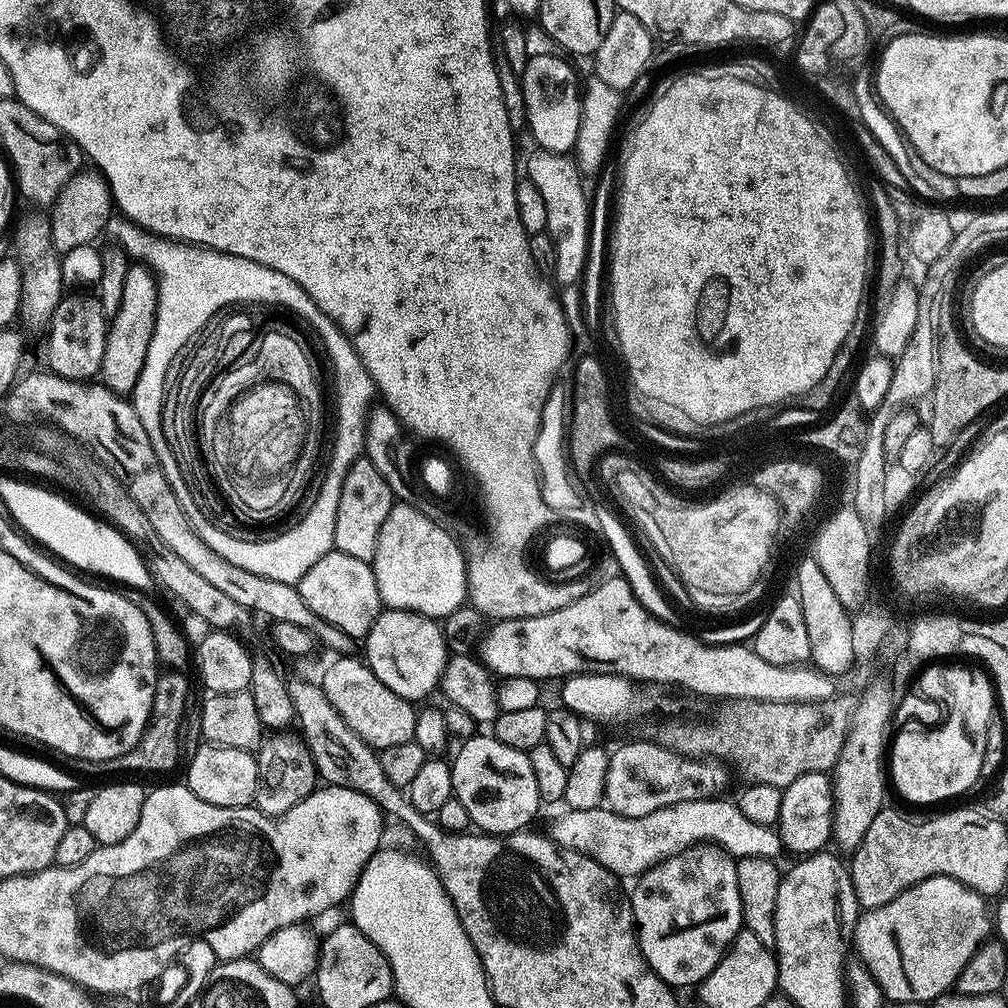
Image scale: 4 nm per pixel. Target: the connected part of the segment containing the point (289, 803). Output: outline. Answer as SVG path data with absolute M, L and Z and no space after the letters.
M288 734L269 735L255 753L260 784L256 787L254 804L268 816L284 816L286 810L299 808L300 803L318 787L316 763L304 740L296 734L284 735Z

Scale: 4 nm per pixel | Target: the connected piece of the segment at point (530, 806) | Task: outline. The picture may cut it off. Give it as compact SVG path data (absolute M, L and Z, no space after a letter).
M477 734L459 745L456 757L451 757L452 791L454 799L466 806L466 814L481 833L507 836L522 832L542 809L538 781L530 767L528 753L514 750L498 742L491 734Z

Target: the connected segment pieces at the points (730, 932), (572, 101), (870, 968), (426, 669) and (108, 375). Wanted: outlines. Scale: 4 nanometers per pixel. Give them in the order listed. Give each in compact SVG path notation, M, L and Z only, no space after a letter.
M699 842L691 846L690 850L683 850L672 856L667 856L665 860L659 860L656 865L649 868L643 876L635 881L636 889L630 892L632 902L632 918L636 921L636 938L639 943L642 954L646 958L649 968L654 970L654 974L658 974L658 978L665 980L673 989L688 988L691 986L699 986L706 977L712 973L720 960L724 957L732 939L742 931L744 915L742 914L742 902L738 894L738 874L736 873L736 860L731 854L725 852L717 844L711 842Z
M529 55L525 70L518 76L520 92L524 95L522 115L527 120L527 131L532 131L536 144L546 151L571 153L576 147L577 128L580 121L581 85L576 85L576 72L564 60L555 60L552 56Z
M935 876L910 886L898 894L898 898L886 902L886 906L861 911L852 931L852 944L860 963L880 987L881 997L885 1001L897 1000L900 1004L924 1004L951 993L966 962L989 935L990 912L984 909L984 904L985 897L962 882L949 876Z
M401 608L381 611L362 644L363 659L370 670L394 694L413 702L437 691L440 675L450 655L444 644L441 625L431 616L407 612Z
M136 262L131 265L126 274L126 287L122 290L122 306L116 316L111 317L106 338L106 350L102 358L99 375L102 383L112 392L119 394L131 393L132 387L138 382L138 374L142 374L142 362L146 362L146 350L150 346L150 338L154 334L156 307L158 306L158 286L151 268Z

